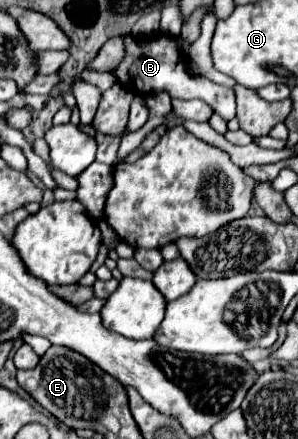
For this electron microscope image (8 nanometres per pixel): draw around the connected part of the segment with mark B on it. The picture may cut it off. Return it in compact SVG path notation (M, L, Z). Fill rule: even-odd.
M126 35L126 57L114 69L114 75L116 75L118 83L122 83L134 91L140 91L144 95L148 95L152 91L168 91L170 97L176 97L176 99L202 99L202 101L206 101L214 109L214 113L218 113L226 121L234 119L234 115L236 115L234 91L230 87L218 85L210 79L192 75L188 59L180 55L176 41L156 43L156 39L152 39L150 43L146 43L146 41L138 43L130 35Z

